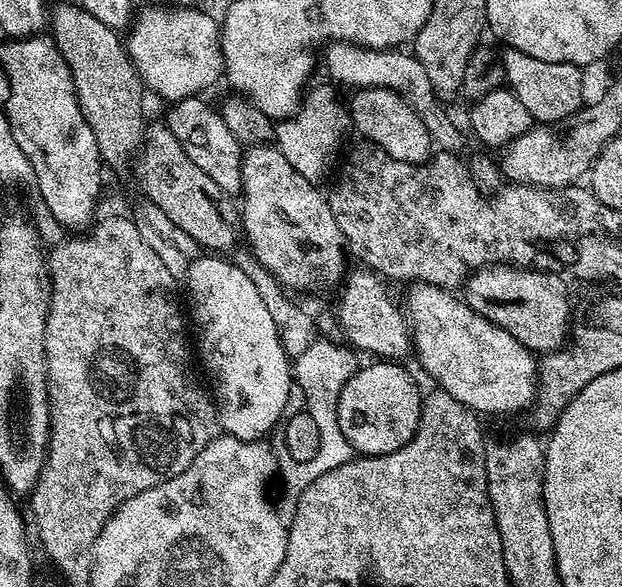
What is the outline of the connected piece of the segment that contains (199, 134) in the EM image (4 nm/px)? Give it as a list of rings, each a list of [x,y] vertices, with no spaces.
[[[192,95],[186,99],[178,99],[172,104],[167,118],[169,131],[175,135],[179,145],[187,152],[187,157],[223,189],[223,193],[230,197],[240,196],[241,193],[241,156],[243,144],[236,139],[234,133],[227,129],[221,112],[216,106],[208,107],[204,98]]]

